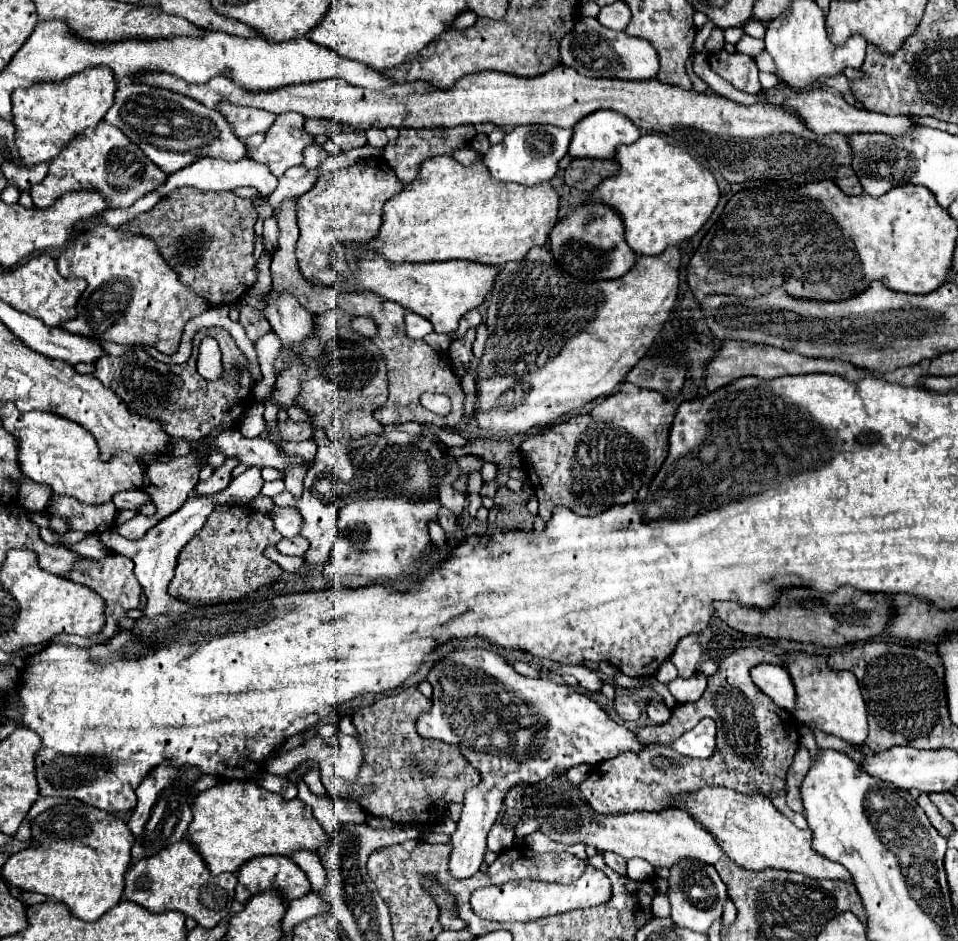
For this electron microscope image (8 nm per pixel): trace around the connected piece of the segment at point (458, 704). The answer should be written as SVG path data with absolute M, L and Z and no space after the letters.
M457 649L447 653L447 657L429 673L429 683L433 685L433 705L417 719L417 733L425 739L439 739L451 745L459 743L463 757L481 773L481 783L465 793L461 823L451 835L451 875L457 879L471 877L479 871L485 851L487 833L497 821L505 795L517 785L535 785L545 781L549 775L563 775L577 765L597 765L609 761L625 751L641 751L637 735L627 727L615 723L595 701L575 693L569 685L559 685L549 679L529 679L505 663L505 659L493 651L481 649Z

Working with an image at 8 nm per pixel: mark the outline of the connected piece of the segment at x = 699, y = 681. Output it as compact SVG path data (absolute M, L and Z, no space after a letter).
M695 673L691 679L677 677L667 687L669 687L671 695L677 699L677 703L697 701L701 697L701 693L705 691L705 675L703 673Z

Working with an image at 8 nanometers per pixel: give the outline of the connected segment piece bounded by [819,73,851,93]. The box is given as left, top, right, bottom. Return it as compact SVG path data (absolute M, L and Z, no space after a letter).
M833 75L833 77L827 77L827 79L819 79L825 87L831 87L831 89L835 89L837 93L849 93L851 89L849 89L849 79L845 77L845 75Z

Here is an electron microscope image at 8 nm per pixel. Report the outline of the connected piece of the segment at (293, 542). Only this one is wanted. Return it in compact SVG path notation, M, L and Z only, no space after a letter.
M291 537L291 539L281 539L281 541L277 543L277 549L279 549L283 555L299 555L299 557L303 557L303 555L307 553L309 545L307 545L307 541L301 539L301 537Z

